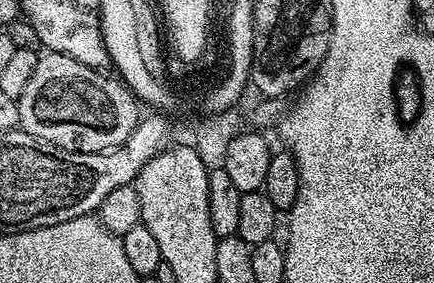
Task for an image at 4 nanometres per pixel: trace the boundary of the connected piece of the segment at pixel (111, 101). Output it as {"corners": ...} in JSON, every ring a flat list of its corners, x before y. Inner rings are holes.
{"corners":[[46,51,38,55,35,74,17,100,20,127,36,140,69,152,107,152,119,147,137,125,137,100,120,79,105,75,109,74,83,66,67,54]]}

